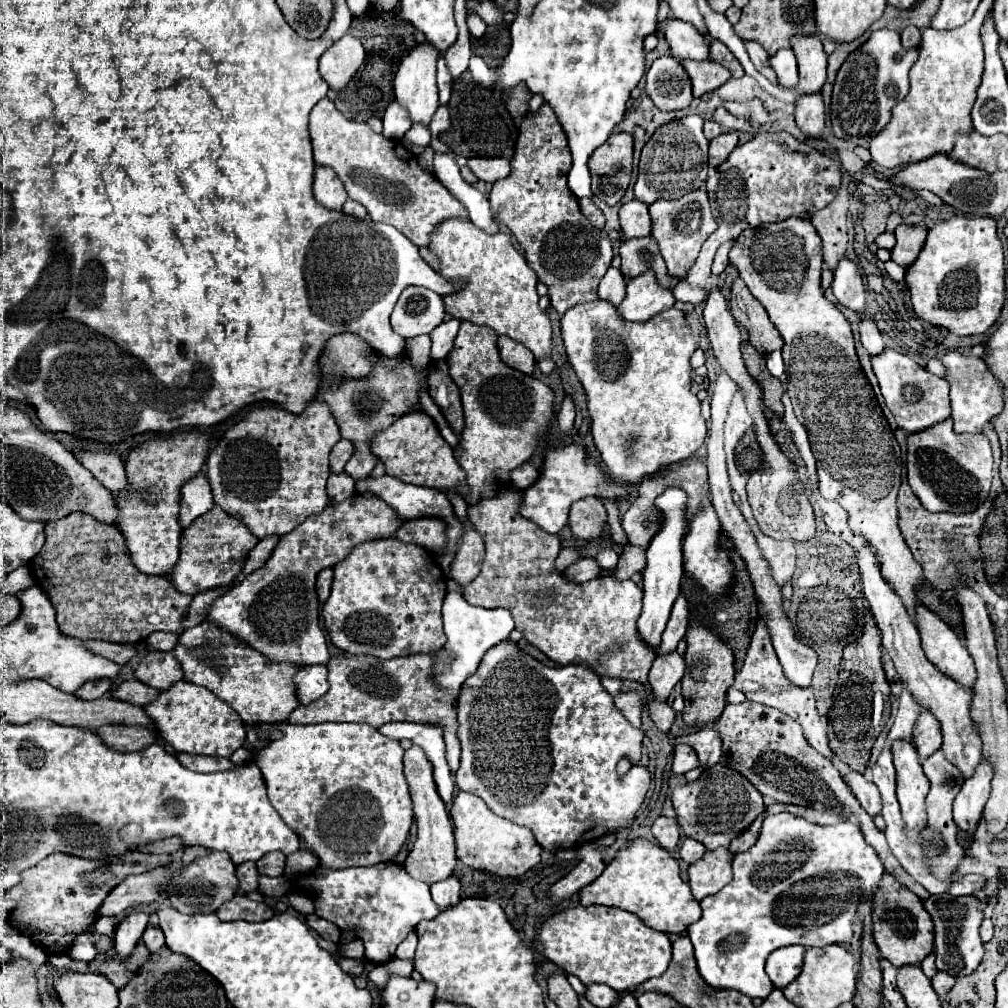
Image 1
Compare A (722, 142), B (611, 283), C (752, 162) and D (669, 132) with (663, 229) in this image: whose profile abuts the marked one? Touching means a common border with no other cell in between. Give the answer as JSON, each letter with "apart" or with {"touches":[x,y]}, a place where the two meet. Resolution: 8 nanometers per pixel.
{"A":"apart","B":"apart","C":{"touches":[709,235]},"D":{"touches":[673,198]}}

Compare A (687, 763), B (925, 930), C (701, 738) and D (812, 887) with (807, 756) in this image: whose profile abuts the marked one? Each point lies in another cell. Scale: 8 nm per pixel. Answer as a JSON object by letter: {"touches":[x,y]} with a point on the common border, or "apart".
{"A":"apart","B":{"touches":[904,885]},"C":{"touches":[721,740]},"D":{"touches":[866,842]}}

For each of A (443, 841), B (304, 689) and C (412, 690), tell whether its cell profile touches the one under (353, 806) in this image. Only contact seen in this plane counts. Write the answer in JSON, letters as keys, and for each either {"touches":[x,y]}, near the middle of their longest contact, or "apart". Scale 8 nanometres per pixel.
{"A":{"touches":[407,785]},"B":"apart","C":{"touches":[349,721]}}

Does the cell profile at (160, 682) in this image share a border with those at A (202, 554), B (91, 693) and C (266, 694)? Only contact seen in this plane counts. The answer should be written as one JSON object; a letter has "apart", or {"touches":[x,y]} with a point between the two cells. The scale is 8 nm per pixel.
{"A":"apart","B":"apart","C":{"touches":[179,664]}}

